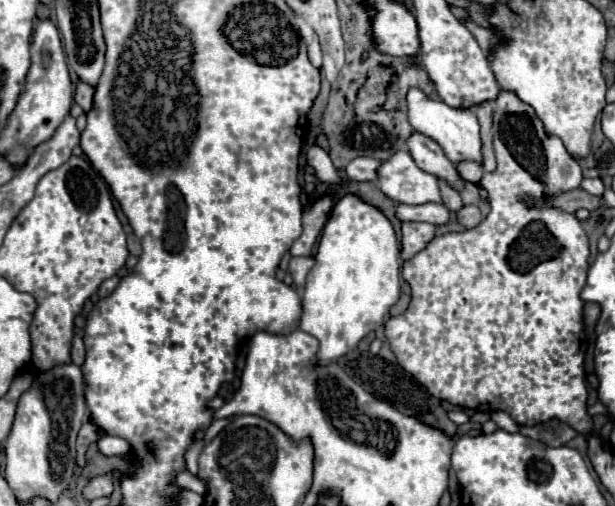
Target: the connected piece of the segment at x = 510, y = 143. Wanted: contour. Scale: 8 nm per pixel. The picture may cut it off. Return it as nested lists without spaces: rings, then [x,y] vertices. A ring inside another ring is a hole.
[[[500,90],[498,98],[496,98],[496,110],[494,110],[492,118],[494,118],[494,122],[492,122],[492,142],[494,142],[494,150],[496,150],[498,168],[492,174],[484,174],[482,180],[478,182],[478,186],[488,192],[490,212],[482,220],[482,224],[478,224],[476,228],[466,230],[466,232],[458,232],[458,234],[436,236],[422,252],[418,252],[414,258],[404,262],[402,278],[412,288],[412,302],[410,302],[410,306],[404,314],[394,316],[386,322],[386,340],[390,342],[390,346],[392,346],[392,350],[398,358],[398,364],[406,372],[410,372],[422,386],[426,386],[432,396],[436,396],[440,400],[448,400],[454,406],[472,408],[472,410],[480,410],[480,412],[502,410],[502,412],[510,414],[512,420],[520,426],[522,424],[534,426],[534,424],[546,422],[550,418],[560,418],[562,422],[568,422],[572,428],[576,428],[580,434],[588,434],[592,430],[592,418],[588,416],[587,412],[588,390],[583,362],[589,341],[584,324],[582,324],[584,302],[580,300],[580,292],[586,284],[586,274],[588,274],[588,238],[586,238],[586,232],[582,230],[582,226],[580,226],[580,222],[574,214],[562,212],[558,208],[526,206],[526,204],[532,204],[532,202],[522,202],[520,200],[522,196],[544,198],[544,196],[554,196],[558,192],[578,188],[580,182],[582,182],[582,168],[568,154],[568,150],[564,148],[560,138],[546,134],[544,124],[540,122],[540,118],[536,118],[536,112],[532,110],[532,106],[528,106],[526,102],[520,102],[520,98],[516,98],[516,94],[512,94],[510,90]]]

